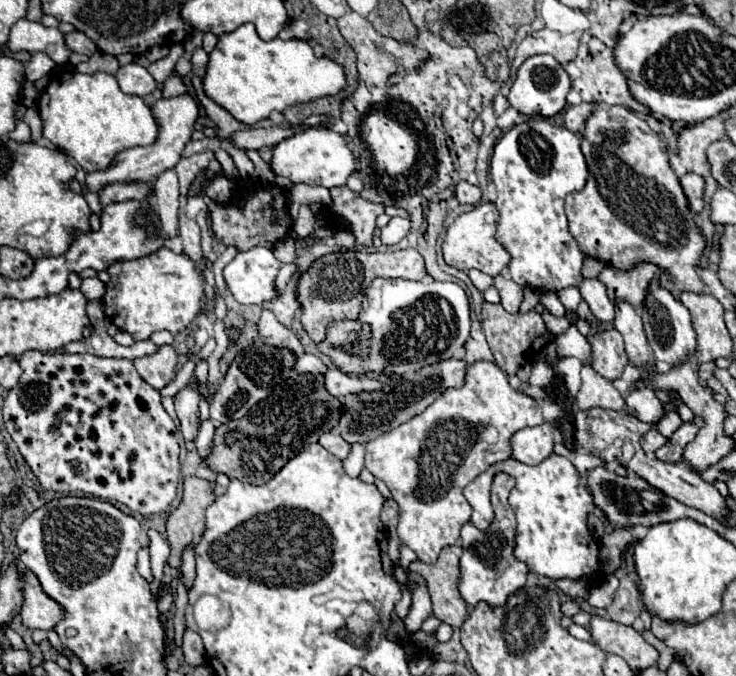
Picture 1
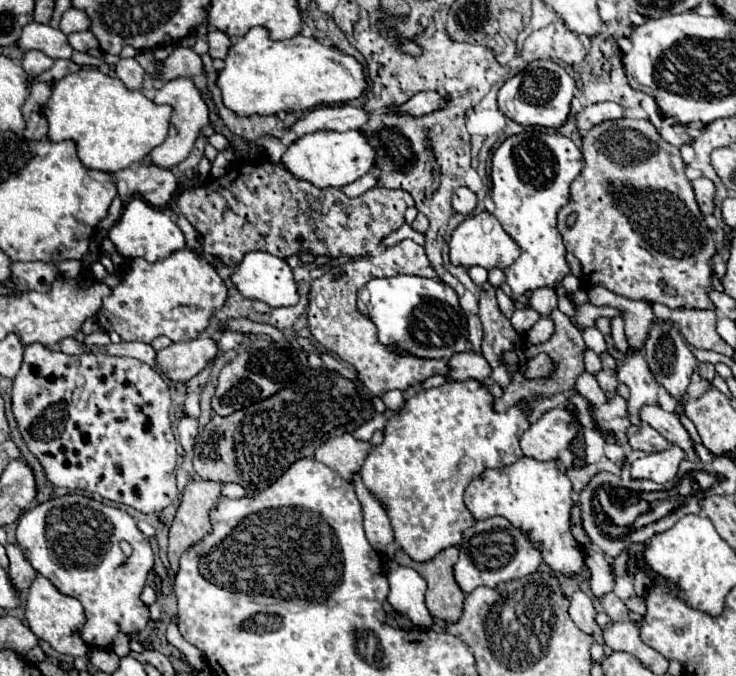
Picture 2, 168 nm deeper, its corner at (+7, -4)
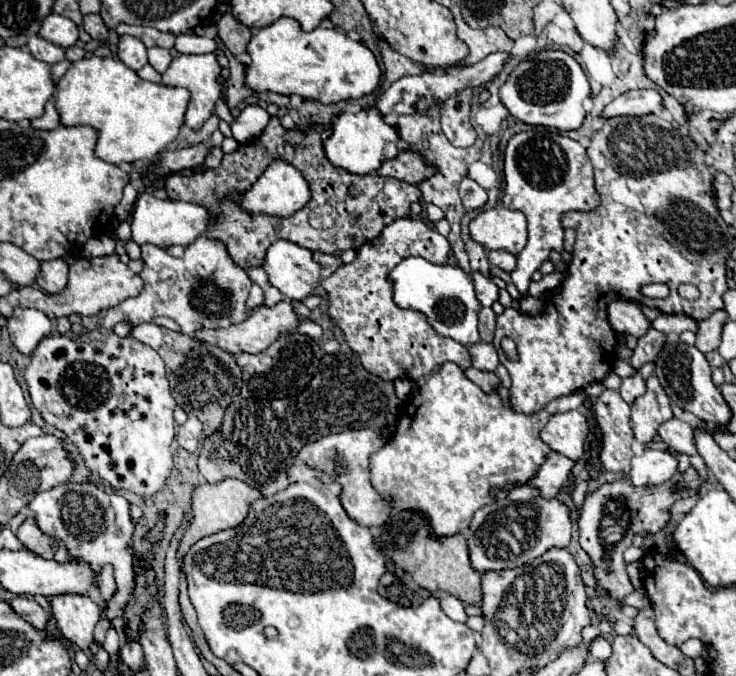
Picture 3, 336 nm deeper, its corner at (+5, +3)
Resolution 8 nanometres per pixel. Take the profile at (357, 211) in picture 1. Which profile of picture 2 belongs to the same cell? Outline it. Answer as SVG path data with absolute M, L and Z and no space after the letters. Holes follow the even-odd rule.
M235 164L225 176L205 188L185 190L177 206L199 232L203 252L235 266L247 252L261 250L287 258L309 250L313 256L367 256L383 236L397 230L405 220L405 210L413 206L405 190L371 188L359 198L347 198L339 188L319 190L317 186L293 178L281 164Z

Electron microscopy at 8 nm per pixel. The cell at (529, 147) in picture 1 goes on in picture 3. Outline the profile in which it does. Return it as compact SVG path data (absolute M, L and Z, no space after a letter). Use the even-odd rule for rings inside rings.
M533 127L525 133L517 133L515 137L511 137L507 151L505 151L505 189L503 189L503 203L507 209L517 209L523 211L529 223L529 243L527 247L519 253L517 259L517 267L511 273L511 281L517 287L517 291L521 293L521 297L527 295L529 283L531 283L531 275L541 267L543 261L549 259L549 253L561 251L563 249L563 225L561 225L561 217L565 211L593 211L599 205L599 195L595 191L595 181L593 181L593 165L585 153L585 147L581 147L581 143L561 135L559 131L553 129L545 129L545 127Z

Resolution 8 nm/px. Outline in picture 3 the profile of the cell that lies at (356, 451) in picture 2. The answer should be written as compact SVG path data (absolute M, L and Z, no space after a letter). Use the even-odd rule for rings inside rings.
M359 429L359 431L341 431L335 435L321 437L313 443L307 443L297 459L305 463L307 467L313 467L319 473L319 479L325 479L325 483L337 481L341 485L341 503L347 511L347 515L357 521L363 527L381 527L389 515L391 515L391 501L385 499L381 493L375 491L371 485L371 471L369 471L369 459L375 451L379 451L385 445L385 439L375 433L373 429Z

